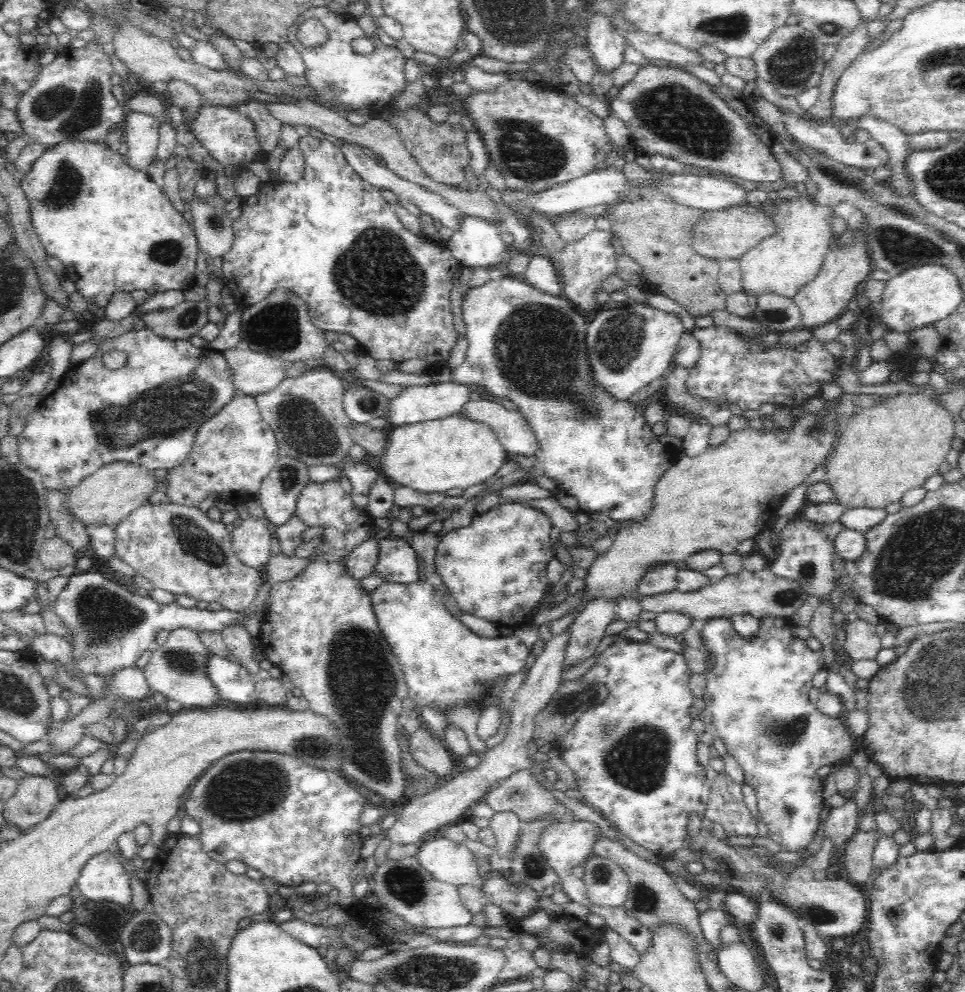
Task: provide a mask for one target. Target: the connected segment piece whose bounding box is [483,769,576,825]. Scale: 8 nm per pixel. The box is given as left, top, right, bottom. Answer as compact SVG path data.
M520 769L500 782L498 788L491 788L484 797L484 802L490 805L494 813L510 811L517 815L523 824L532 824L536 820L545 822L576 822L575 815L564 804L560 804L556 797L544 789L536 776L529 769Z

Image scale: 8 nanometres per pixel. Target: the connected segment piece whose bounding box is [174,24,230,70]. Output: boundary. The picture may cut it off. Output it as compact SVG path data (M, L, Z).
M174 25L174 33L179 41L179 46L190 50L191 59L196 64L202 64L208 68L216 70L226 70L230 68L224 57L206 40L196 40L184 33L182 27Z

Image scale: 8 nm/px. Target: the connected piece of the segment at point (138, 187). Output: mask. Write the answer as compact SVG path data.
M66 141L56 147L46 149L44 154L32 165L31 171L21 179L21 187L29 200L31 223L44 247L47 256L56 258L64 266L65 279L70 279L76 286L76 291L86 298L88 304L96 308L105 308L115 292L146 291L149 296L154 293L171 290L185 291L195 285L196 258L198 245L190 223L182 217L181 212L174 209L168 197L164 195L161 186L152 182L148 173L132 169L124 156L110 150L102 141Z

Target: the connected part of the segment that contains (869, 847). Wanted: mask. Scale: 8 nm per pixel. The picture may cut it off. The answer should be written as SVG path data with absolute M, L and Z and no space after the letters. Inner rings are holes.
M878 830L859 831L848 842L844 853L844 868L852 885L862 886L873 879L873 856L882 834Z

